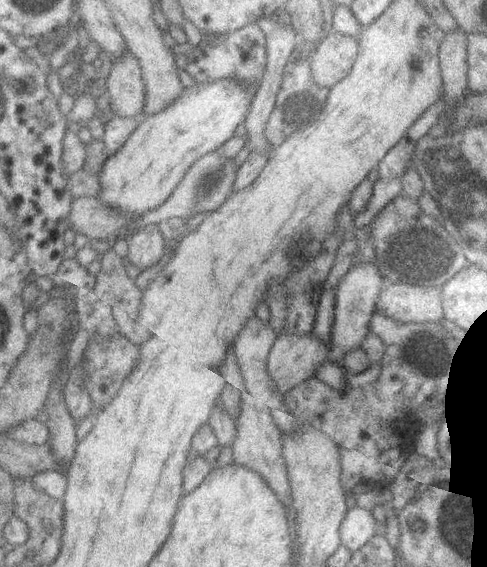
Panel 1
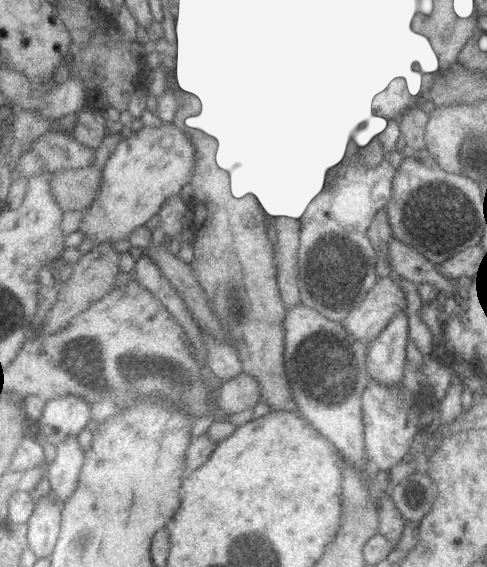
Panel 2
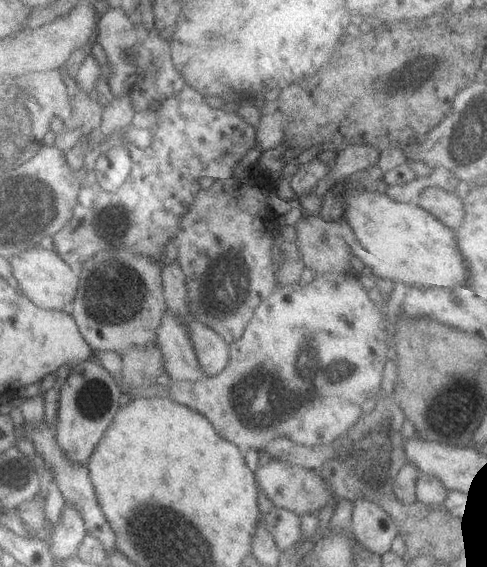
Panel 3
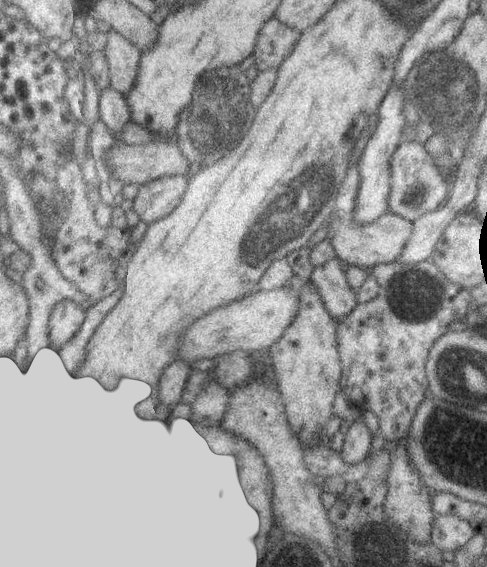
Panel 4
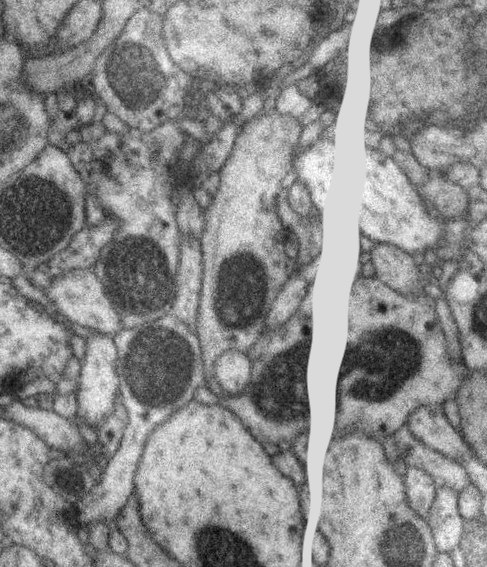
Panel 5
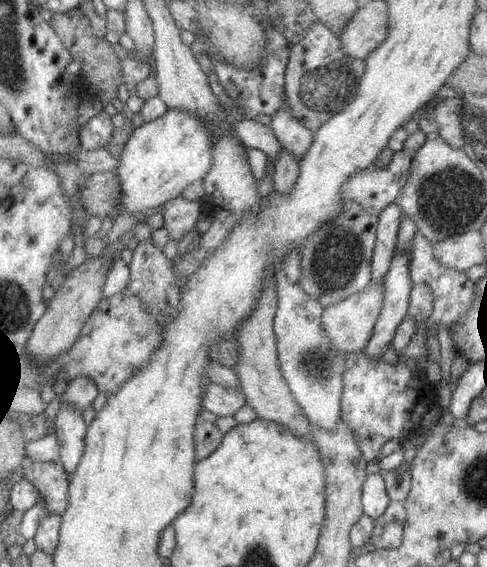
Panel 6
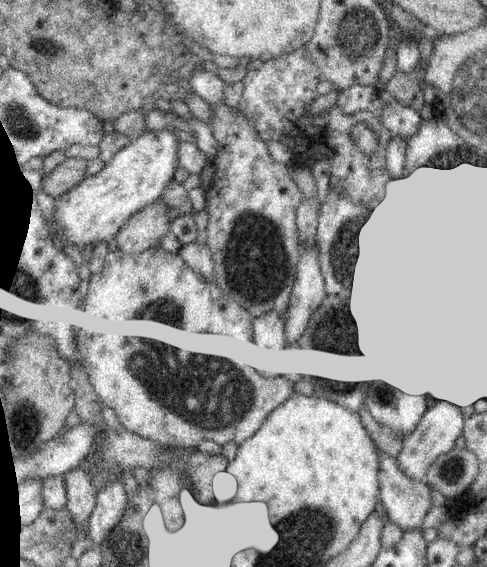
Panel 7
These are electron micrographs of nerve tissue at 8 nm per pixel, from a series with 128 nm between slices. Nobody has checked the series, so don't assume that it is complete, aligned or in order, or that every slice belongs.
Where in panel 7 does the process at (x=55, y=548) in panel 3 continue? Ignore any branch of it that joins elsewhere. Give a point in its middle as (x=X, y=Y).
(x=406, y=501)

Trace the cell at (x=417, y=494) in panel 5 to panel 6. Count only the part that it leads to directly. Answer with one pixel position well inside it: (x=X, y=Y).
(x=73, y=428)

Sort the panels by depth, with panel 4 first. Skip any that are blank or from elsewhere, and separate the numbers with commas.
4, 1, 6, 2, 5, 7, 3

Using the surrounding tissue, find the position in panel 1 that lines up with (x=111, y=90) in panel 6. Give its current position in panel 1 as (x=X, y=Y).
(x=83, y=114)

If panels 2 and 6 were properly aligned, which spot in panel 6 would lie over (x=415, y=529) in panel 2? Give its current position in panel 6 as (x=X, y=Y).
(x=396, y=517)

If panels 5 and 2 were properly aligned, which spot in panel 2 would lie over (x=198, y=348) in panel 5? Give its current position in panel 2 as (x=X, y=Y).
(x=282, y=357)

